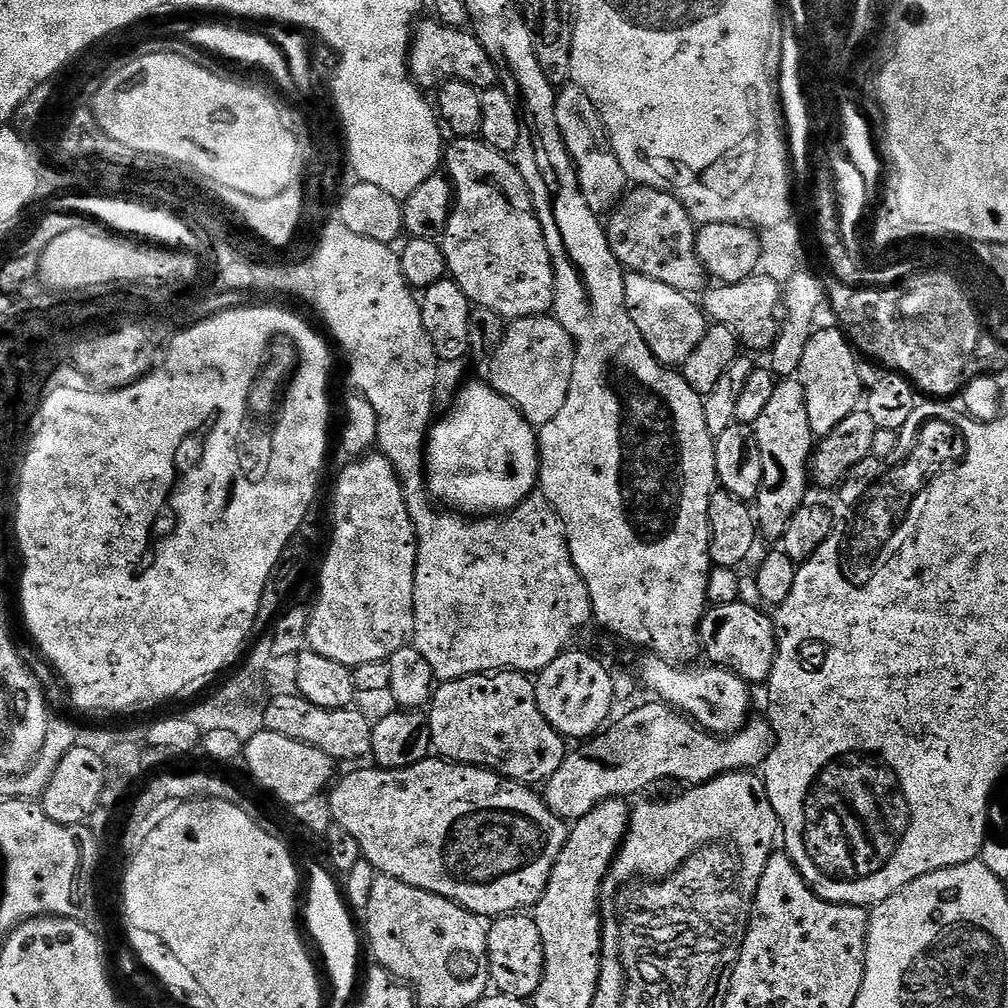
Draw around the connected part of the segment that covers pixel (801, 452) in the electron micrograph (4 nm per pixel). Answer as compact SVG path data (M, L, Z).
M784 378L777 383L774 395L758 422L754 425L758 450L762 450L762 486L754 501L754 515L759 533L768 542L783 537L790 518L805 503L804 495L810 488L810 461L814 451L814 437L810 418L806 414L804 387L799 379Z

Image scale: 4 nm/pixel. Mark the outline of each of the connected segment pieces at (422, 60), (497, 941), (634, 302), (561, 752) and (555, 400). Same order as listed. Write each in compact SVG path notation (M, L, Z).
M435 18L423 20L415 25L412 47L408 53L412 78L421 89L439 89L446 80L461 80L481 90L491 88L497 83L496 66L471 31L451 28Z
M523 911L514 912L507 916L497 916L487 925L488 929L488 975L490 984L499 995L509 996L515 1000L527 1001L535 997L544 973L544 947L542 934L538 934L538 926L531 915Z
M628 272L624 278L624 305L638 326L638 334L650 346L654 358L665 366L682 366L690 354L694 354L694 346L702 342L704 332L710 327L704 309L696 304L687 292L674 290L674 286L666 286L666 282L658 282L658 278L646 278L646 274Z
M494 672L482 676L467 676L461 680L445 680L433 691L427 713L430 734L432 735L432 746L437 757L454 764L473 764L476 768L489 768L491 772L497 772L499 776L504 776L507 780L516 780L519 784L529 786L543 785L552 777L554 770L558 770L558 766L562 766L566 755L566 747L564 748L564 744L566 745L565 737L561 736L559 732L556 732L554 726L550 726L550 722L546 722L542 710L538 710L536 685L523 672Z
M555 315L527 316L511 321L491 360L492 388L505 396L533 426L558 418L558 410L566 403L570 378L574 374L576 342Z

